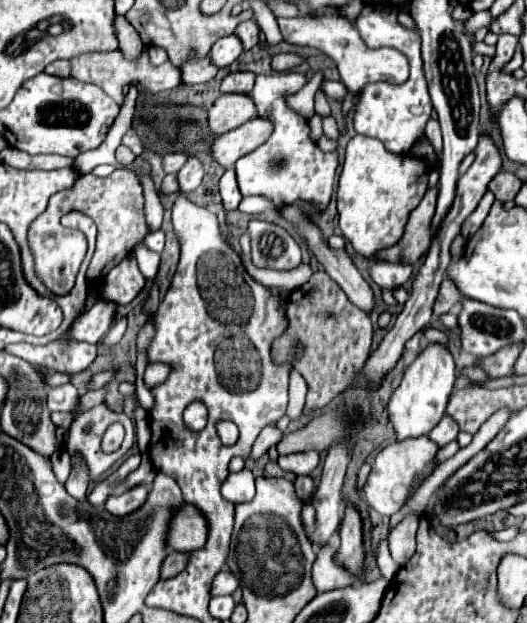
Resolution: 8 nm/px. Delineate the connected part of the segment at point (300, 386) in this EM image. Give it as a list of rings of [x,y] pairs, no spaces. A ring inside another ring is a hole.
[[[297,370],[291,372],[291,382],[289,382],[289,406],[287,406],[287,416],[289,418],[299,418],[305,406],[305,394],[307,394],[307,384],[301,378]]]

